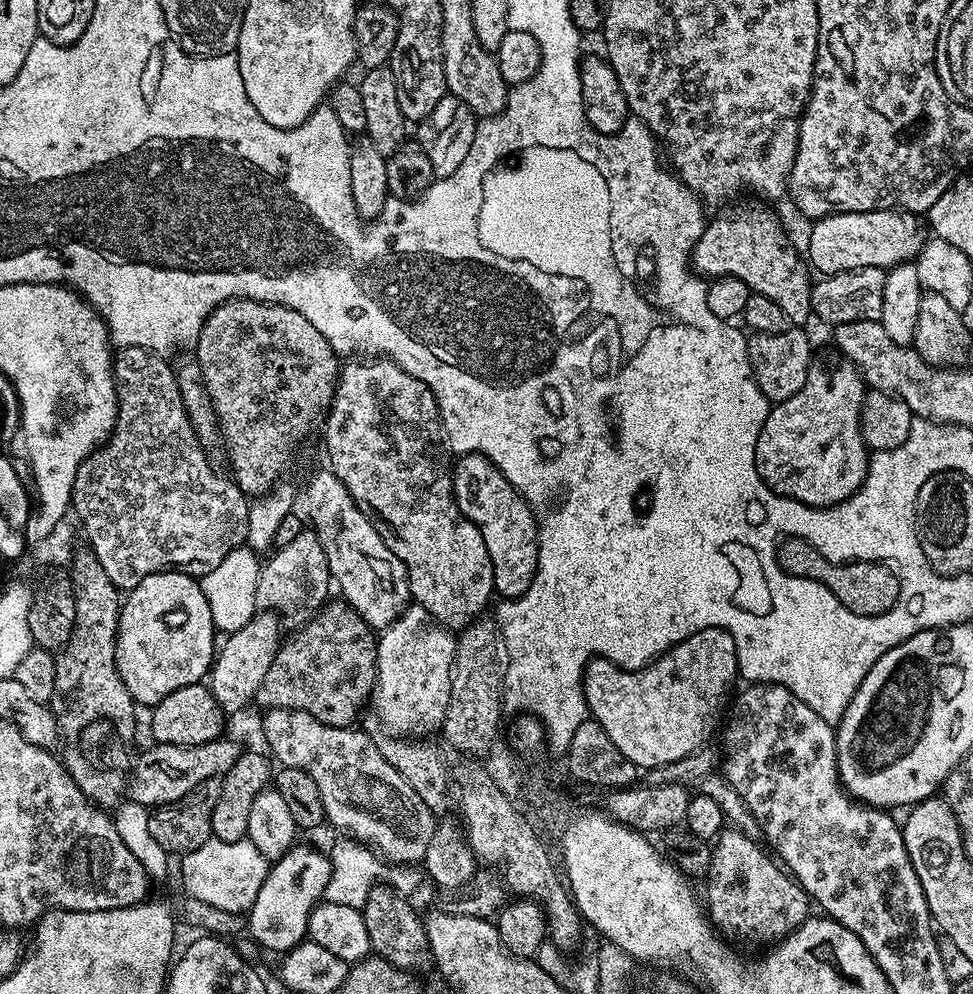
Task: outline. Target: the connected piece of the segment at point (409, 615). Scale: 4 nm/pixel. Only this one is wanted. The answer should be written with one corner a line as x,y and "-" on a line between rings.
413,603
389,628
379,633
376,641
376,687
374,704
382,723
395,735
405,738
424,738
427,732
441,727
446,718
446,706
450,706
452,663
456,657
456,636
426,609

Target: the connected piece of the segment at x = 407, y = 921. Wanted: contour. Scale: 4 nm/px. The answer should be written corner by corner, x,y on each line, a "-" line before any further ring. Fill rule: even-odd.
377,883
369,892
363,906
366,934
370,934
370,946
375,955
382,957
403,972
421,974
433,963
428,936
424,933
424,920
408,905
409,901
392,886

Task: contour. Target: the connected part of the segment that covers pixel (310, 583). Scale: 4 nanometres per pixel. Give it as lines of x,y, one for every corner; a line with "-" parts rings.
311,530
297,532
289,544
279,545
267,559
263,561
258,578
257,609
275,610
280,614
285,614
284,612
315,614
324,607
329,599
330,577
326,550
322,550
315,532

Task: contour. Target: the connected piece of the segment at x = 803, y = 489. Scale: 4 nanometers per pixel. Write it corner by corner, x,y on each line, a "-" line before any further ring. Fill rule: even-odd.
831,351
824,360
813,359
806,386
794,398
779,401
769,411
756,443
756,469
765,486
777,496
789,496
811,508
841,504
868,477
870,449
860,429
864,377
839,351

